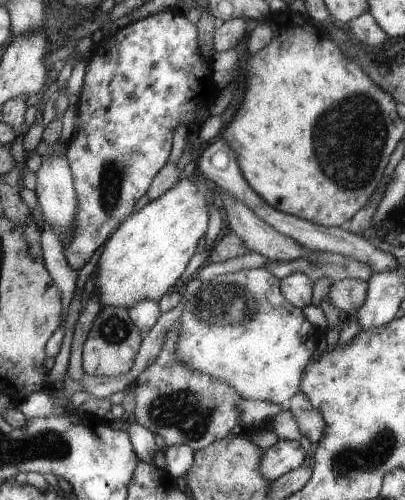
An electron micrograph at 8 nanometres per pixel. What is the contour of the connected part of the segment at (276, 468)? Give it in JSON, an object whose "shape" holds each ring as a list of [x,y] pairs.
{"shape":[[[278,440],[276,444],[264,450],[259,471],[269,481],[273,481],[300,467],[304,460],[306,460],[306,454],[300,441]]]}

